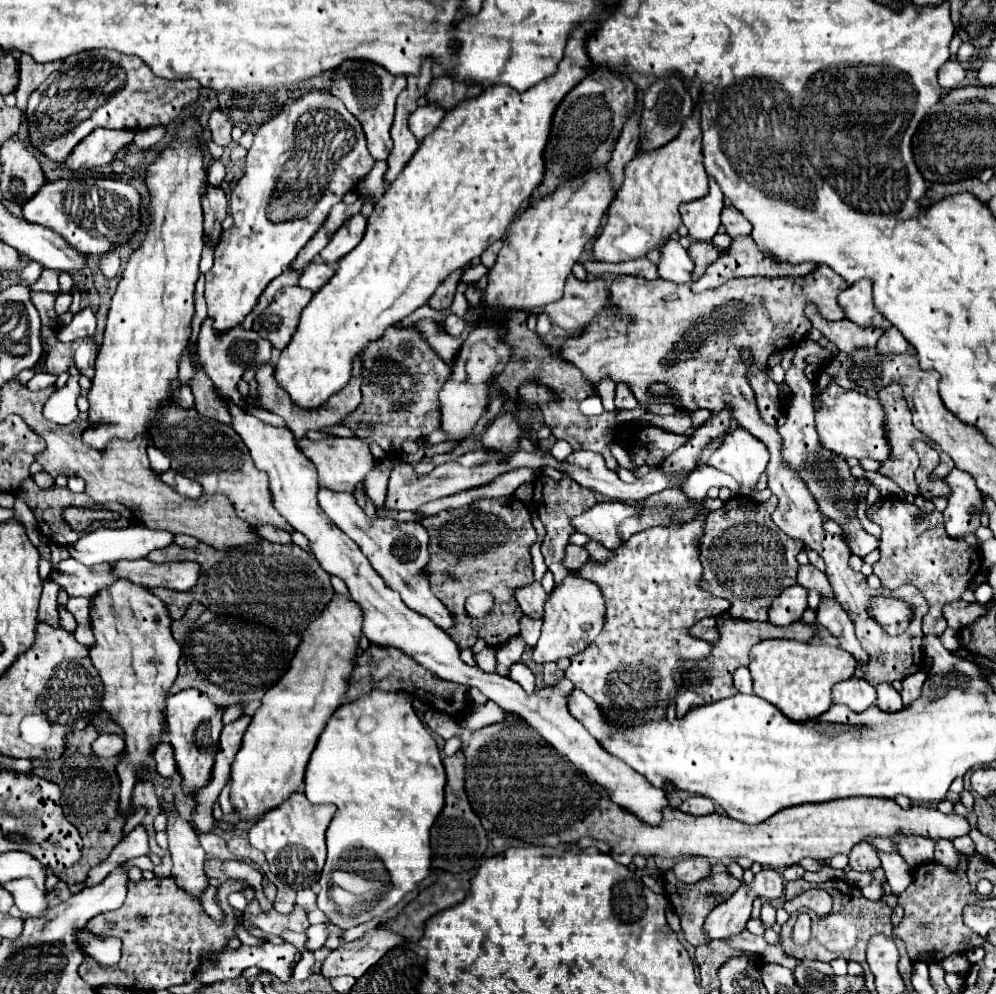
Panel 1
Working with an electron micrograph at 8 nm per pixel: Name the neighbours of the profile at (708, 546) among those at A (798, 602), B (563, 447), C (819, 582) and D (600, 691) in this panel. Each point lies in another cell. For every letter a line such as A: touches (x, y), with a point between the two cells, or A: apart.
A: touches (772, 599)
B: apart
C: touches (797, 574)
D: touches (701, 571)

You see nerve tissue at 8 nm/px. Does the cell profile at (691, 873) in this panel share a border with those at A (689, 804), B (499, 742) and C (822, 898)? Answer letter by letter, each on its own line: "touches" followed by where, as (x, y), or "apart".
A: apart
B: touches (701, 856)
C: apart

